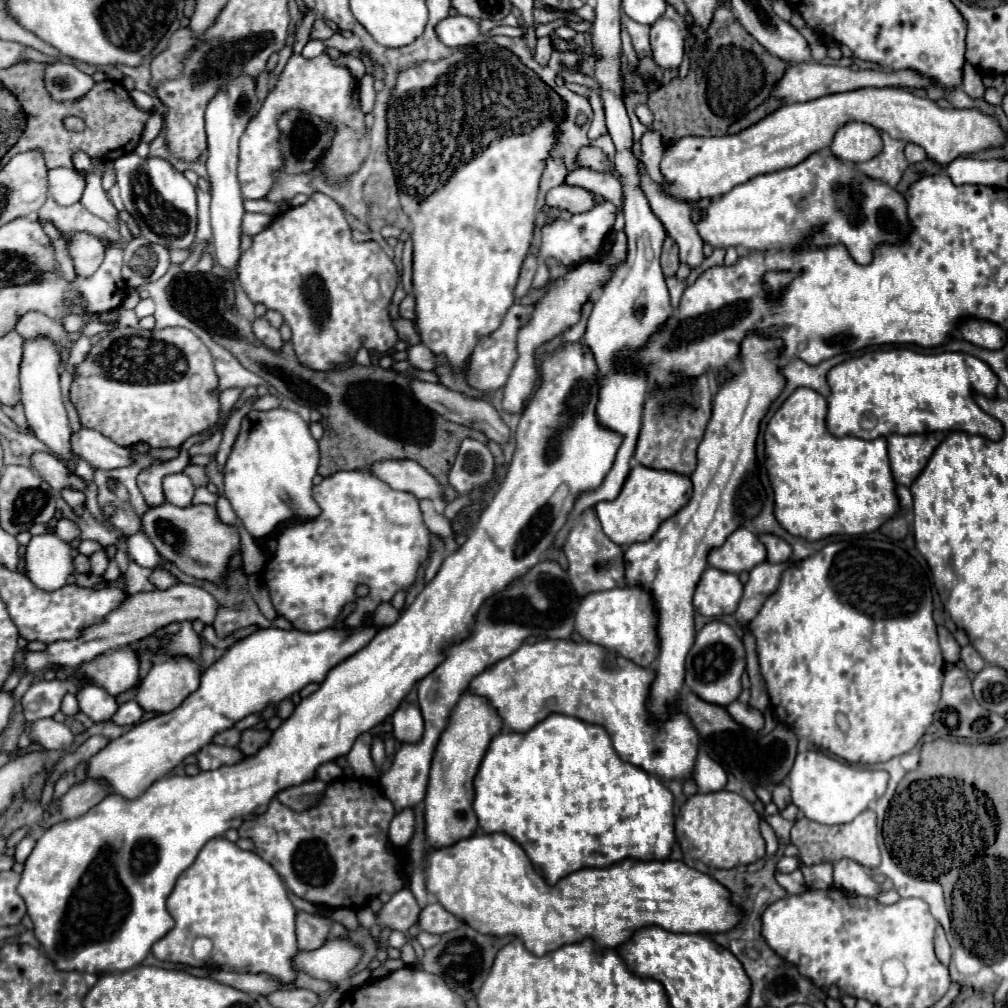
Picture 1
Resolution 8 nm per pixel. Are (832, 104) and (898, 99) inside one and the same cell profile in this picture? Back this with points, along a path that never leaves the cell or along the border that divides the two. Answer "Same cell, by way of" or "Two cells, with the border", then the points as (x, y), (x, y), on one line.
Same cell, by way of (841, 100)

